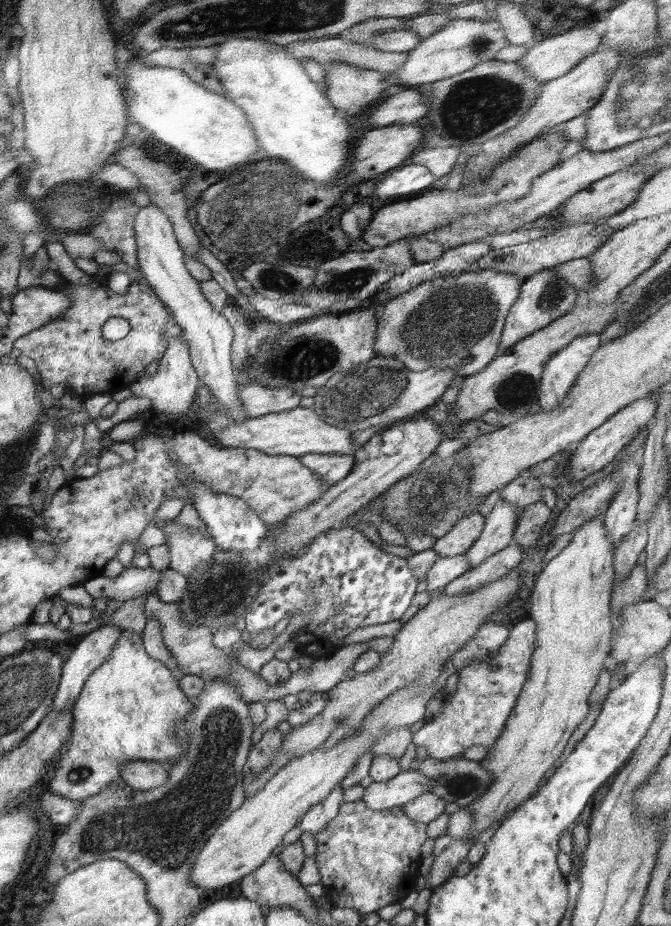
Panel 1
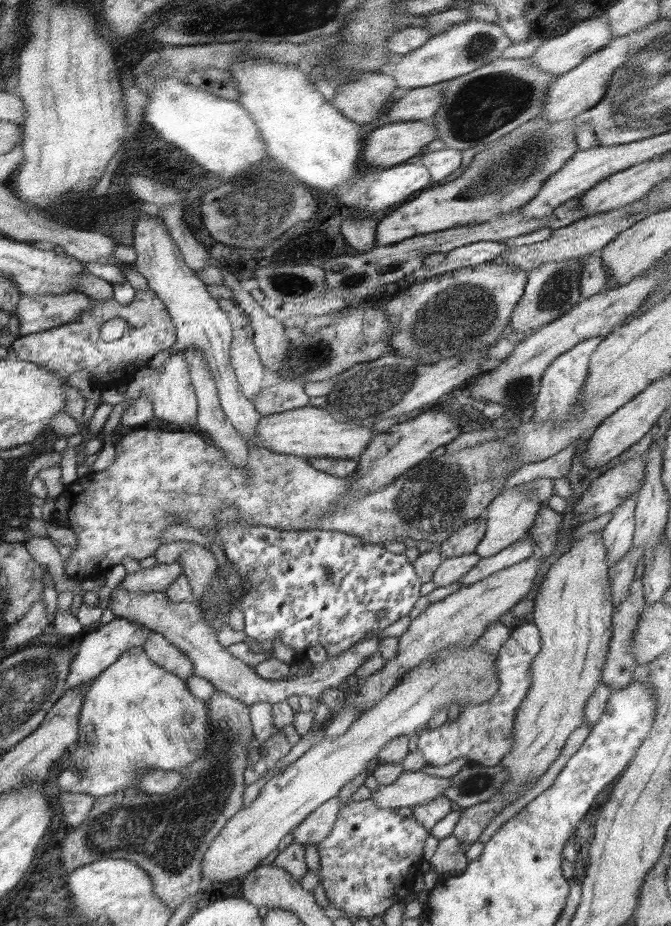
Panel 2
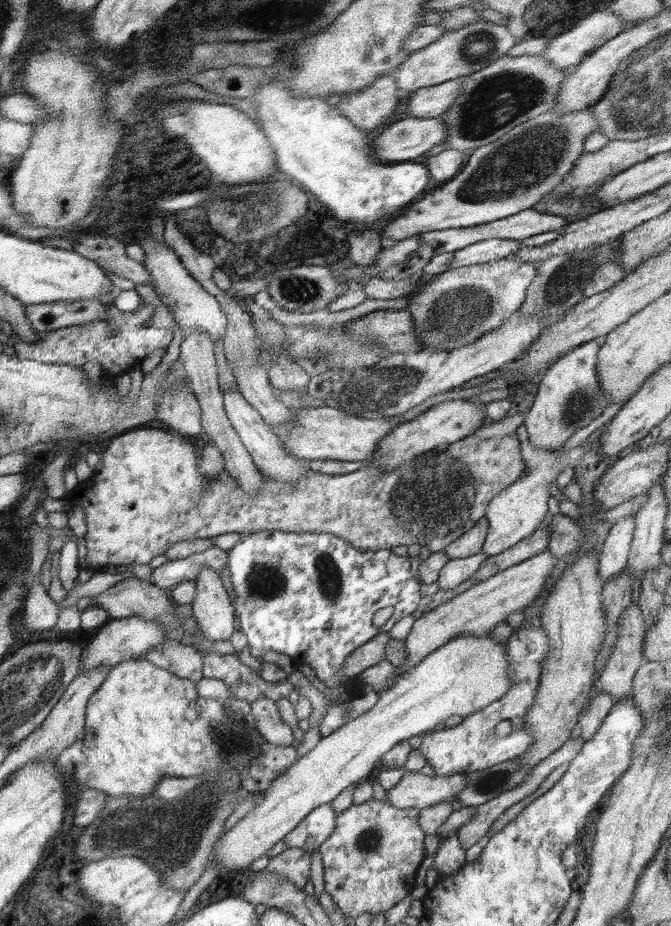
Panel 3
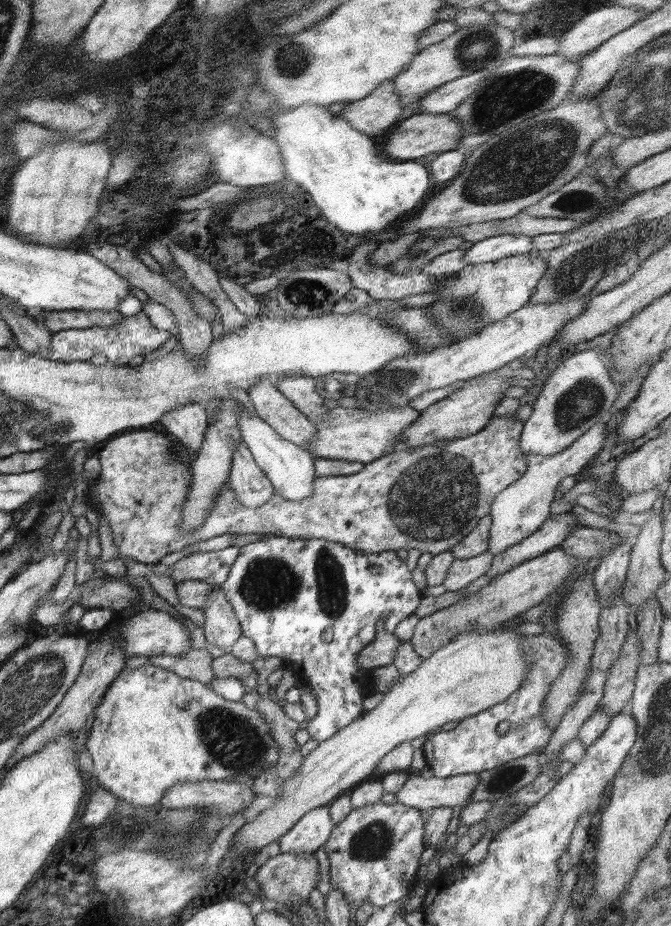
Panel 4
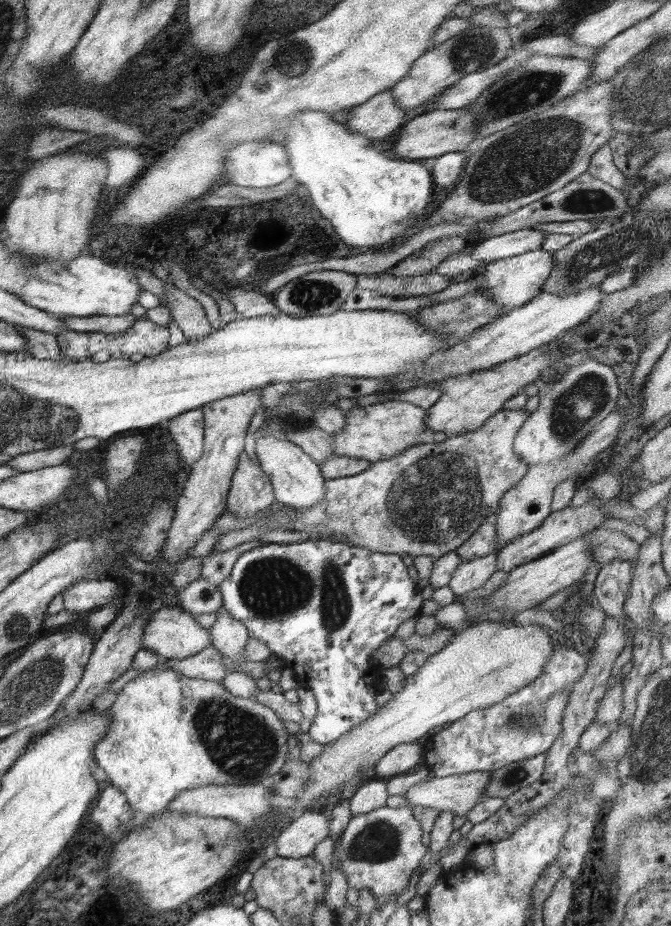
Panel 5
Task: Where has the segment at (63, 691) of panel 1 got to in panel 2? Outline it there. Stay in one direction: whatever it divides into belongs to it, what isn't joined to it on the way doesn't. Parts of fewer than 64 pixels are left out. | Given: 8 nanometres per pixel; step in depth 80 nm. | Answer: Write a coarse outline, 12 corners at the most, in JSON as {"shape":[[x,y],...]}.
{"shape":[[118,617],[89,629],[67,688],[91,682],[150,630]]}

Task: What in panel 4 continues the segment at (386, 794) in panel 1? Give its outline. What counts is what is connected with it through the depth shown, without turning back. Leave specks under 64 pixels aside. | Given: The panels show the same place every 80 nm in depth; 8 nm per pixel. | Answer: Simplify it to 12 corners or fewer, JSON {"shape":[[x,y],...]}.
{"shape":[[411,772],[395,796],[418,810],[471,801],[477,773]]}

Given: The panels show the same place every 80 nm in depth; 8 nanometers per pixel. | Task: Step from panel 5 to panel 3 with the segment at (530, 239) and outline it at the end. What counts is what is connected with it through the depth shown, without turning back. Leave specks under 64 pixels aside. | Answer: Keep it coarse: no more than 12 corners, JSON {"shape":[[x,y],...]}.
{"shape":[[485,239],[453,252],[458,268],[515,255],[520,241]]}

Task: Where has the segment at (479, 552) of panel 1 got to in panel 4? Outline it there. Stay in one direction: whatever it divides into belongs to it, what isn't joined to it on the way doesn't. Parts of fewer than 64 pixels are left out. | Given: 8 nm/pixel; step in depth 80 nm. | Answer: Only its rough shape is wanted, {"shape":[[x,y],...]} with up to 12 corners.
{"shape":[[599,421],[556,456],[526,453],[524,476],[490,508],[488,552],[505,552],[551,517],[560,481],[606,442]]}

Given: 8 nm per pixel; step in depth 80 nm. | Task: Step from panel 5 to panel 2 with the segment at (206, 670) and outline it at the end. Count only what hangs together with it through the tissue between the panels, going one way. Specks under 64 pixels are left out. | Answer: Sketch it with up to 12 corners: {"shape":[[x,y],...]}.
{"shape":[[159,632],[142,647],[150,660],[186,680],[194,675],[189,658]]}

